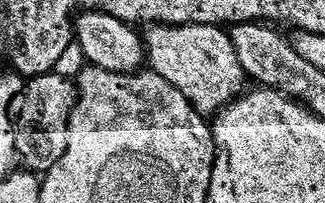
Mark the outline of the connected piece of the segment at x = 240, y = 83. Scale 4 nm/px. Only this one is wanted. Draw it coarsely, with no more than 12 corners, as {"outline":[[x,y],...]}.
{"outline":[[154,25],[149,70],[217,116],[247,90],[229,30]]}

